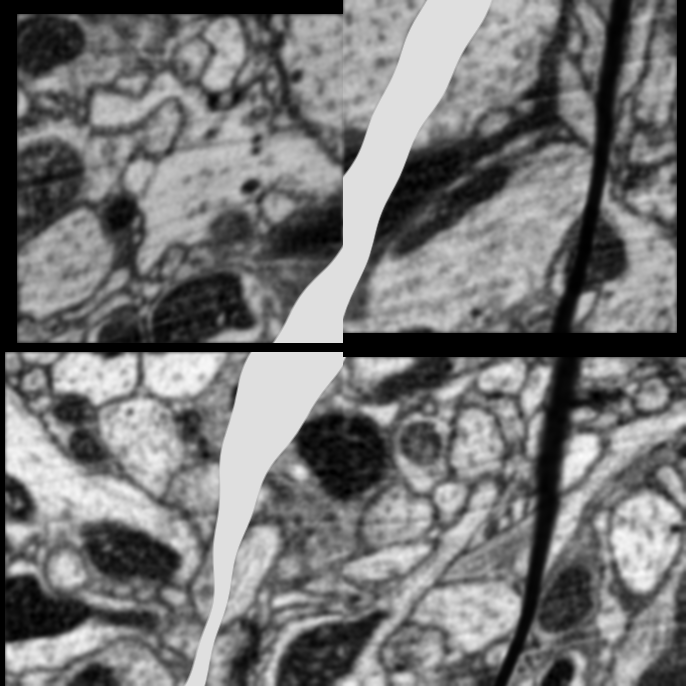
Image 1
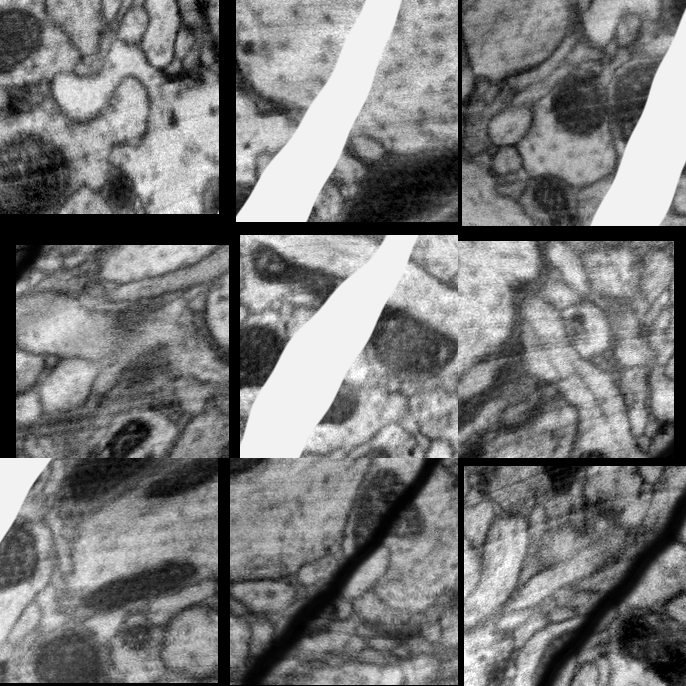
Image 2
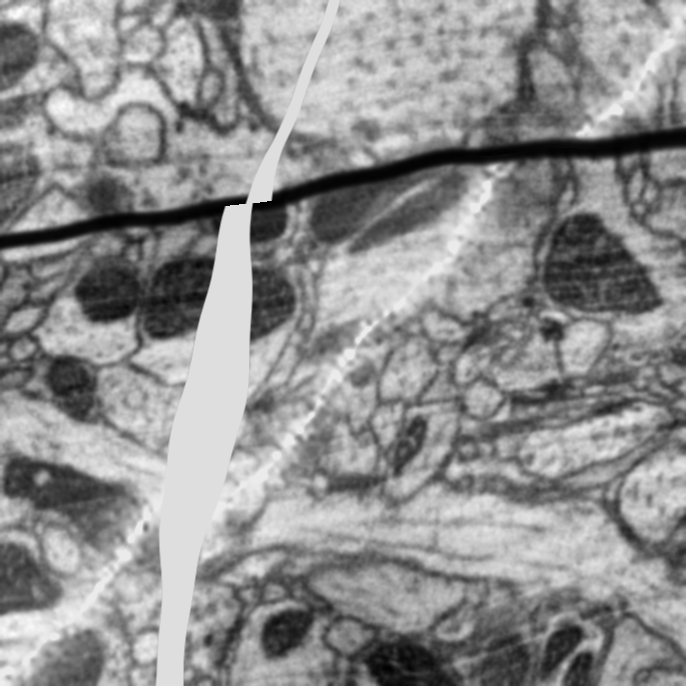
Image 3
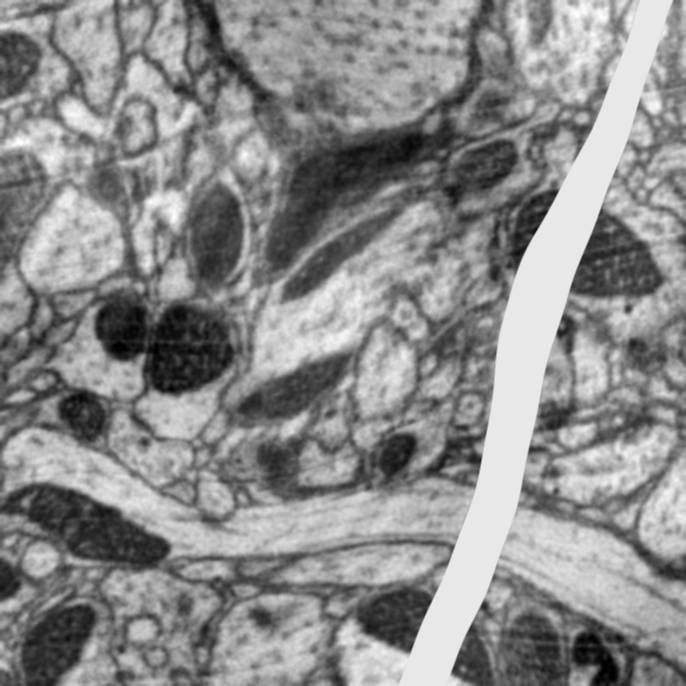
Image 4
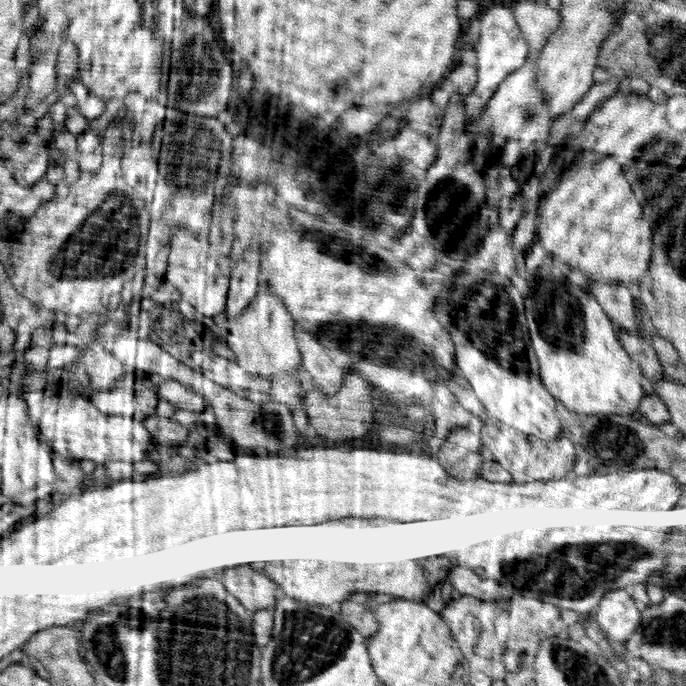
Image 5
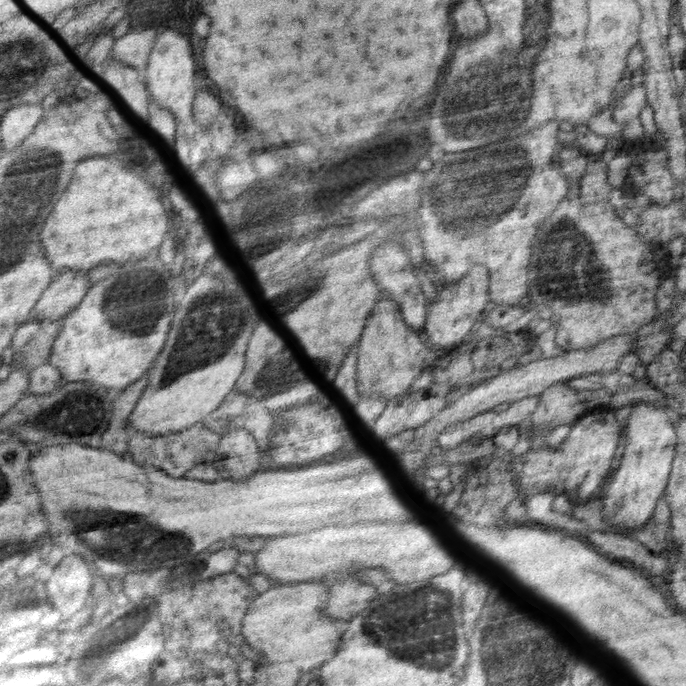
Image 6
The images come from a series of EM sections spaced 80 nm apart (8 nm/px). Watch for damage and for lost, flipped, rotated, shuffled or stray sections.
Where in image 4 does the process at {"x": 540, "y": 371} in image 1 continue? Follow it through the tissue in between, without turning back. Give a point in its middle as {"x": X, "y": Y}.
{"x": 439, "y": 384}

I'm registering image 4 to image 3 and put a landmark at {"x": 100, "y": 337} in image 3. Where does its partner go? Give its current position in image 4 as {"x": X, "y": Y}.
{"x": 117, "y": 378}

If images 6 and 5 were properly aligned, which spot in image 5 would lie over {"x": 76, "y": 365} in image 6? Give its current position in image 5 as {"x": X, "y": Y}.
{"x": 624, "y": 390}

